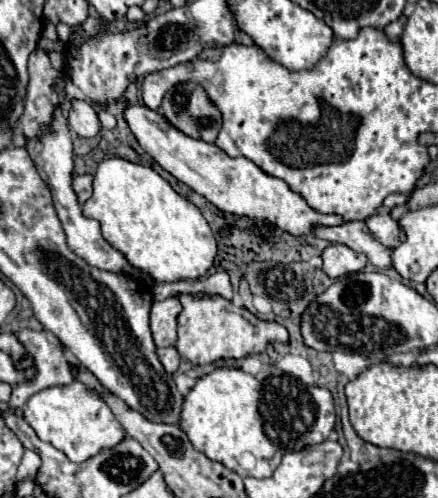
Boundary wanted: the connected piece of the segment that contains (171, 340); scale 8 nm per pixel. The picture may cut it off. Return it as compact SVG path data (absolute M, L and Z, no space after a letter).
M168 297L164 301L154 301L150 311L150 329L156 347L170 347L176 343L176 317L180 313L180 301Z

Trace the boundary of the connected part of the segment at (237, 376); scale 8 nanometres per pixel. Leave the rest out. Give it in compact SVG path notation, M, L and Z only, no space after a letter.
M220 367L198 379L184 397L182 431L208 459L222 463L240 477L264 479L278 467L282 455L328 439L336 413L328 389L304 385L300 379L268 367L256 377L236 367Z

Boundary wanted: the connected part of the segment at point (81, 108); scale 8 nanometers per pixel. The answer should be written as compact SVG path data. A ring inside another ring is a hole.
M72 99L68 111L68 125L80 137L96 137L100 131L100 121L96 109L82 99Z

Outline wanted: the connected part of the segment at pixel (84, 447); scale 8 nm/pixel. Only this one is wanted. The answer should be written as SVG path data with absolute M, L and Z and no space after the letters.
M80 381L62 387L48 387L32 395L28 401L28 409L24 411L24 419L34 427L36 435L42 441L52 443L58 451L66 453L66 457L76 463L94 457L102 449L118 445L126 437L124 427L110 411L106 399L100 399Z

